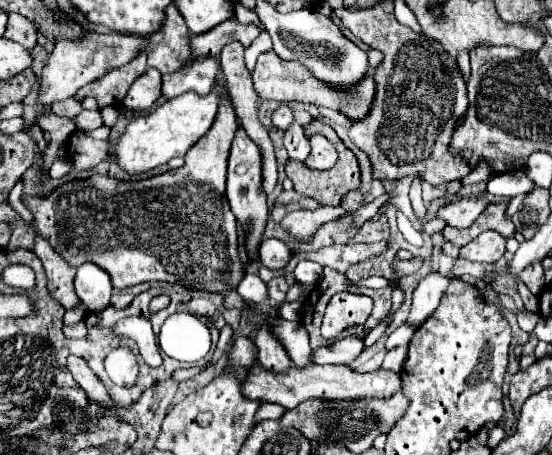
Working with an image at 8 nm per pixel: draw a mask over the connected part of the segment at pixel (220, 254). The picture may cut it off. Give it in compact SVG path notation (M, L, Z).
M223 101L219 105L219 113L215 117L215 125L199 139L185 155L185 163L179 169L171 169L167 173L141 179L141 181L119 181L109 175L91 175L87 179L73 179L69 183L59 185L45 197L31 197L23 195L25 207L33 213L31 229L35 235L47 239L51 247L71 265L79 267L87 261L105 269L111 277L115 289L133 287L145 281L163 281L163 283L177 283L187 289L207 291L207 293L223 293L223 303L227 309L243 309L249 321L263 321L269 325L269 331L275 339L285 347L289 359L295 367L303 369L313 365L311 361L311 347L309 347L309 333L301 321L285 321L283 317L265 319L257 309L249 309L247 301L237 293L241 279L245 277L245 265L241 263L239 255L239 235L237 235L237 221L227 205L225 199L225 179L227 179L227 157L229 147L233 141L235 131L239 129L233 107Z

